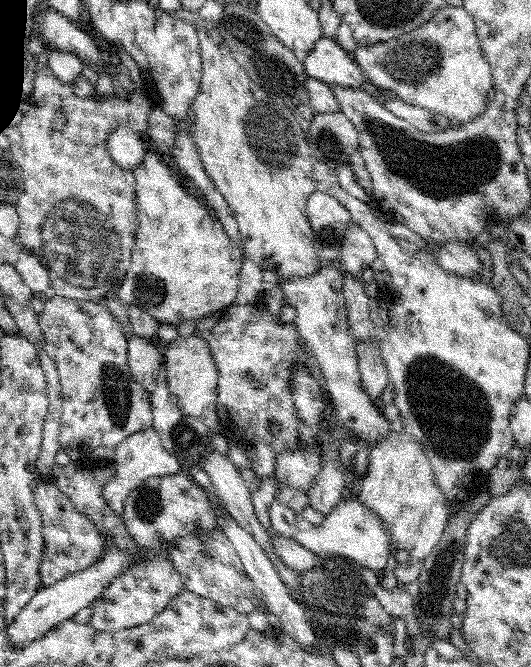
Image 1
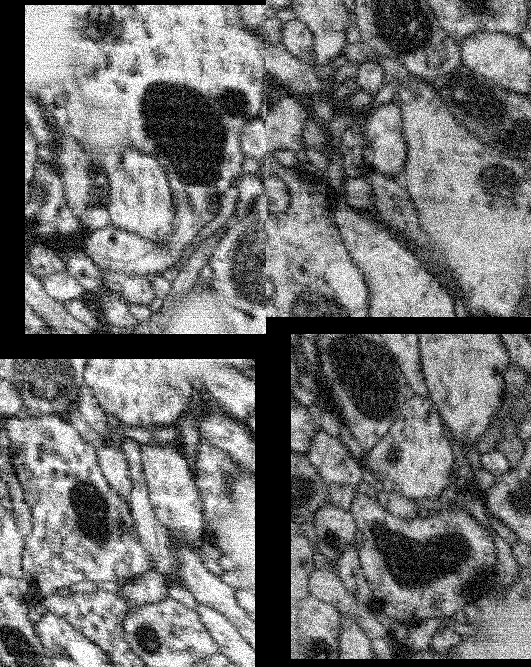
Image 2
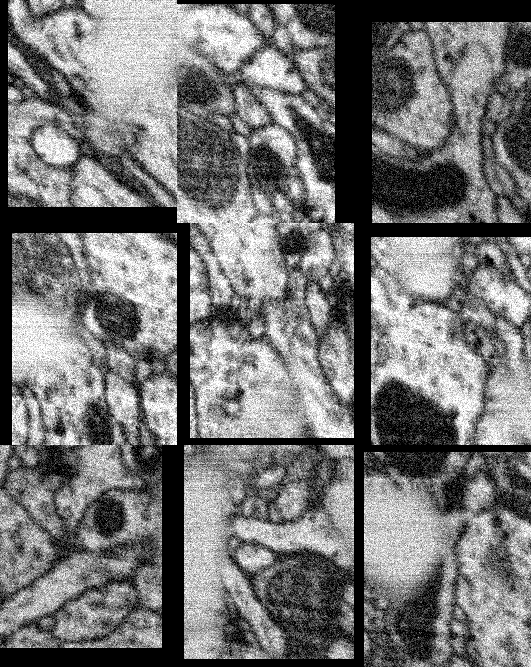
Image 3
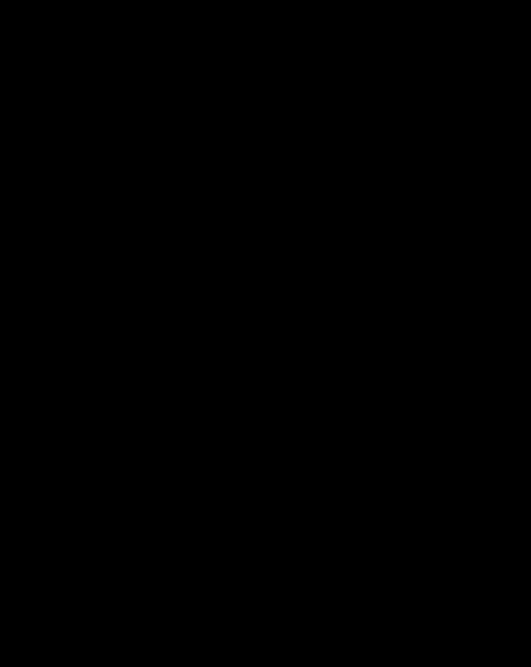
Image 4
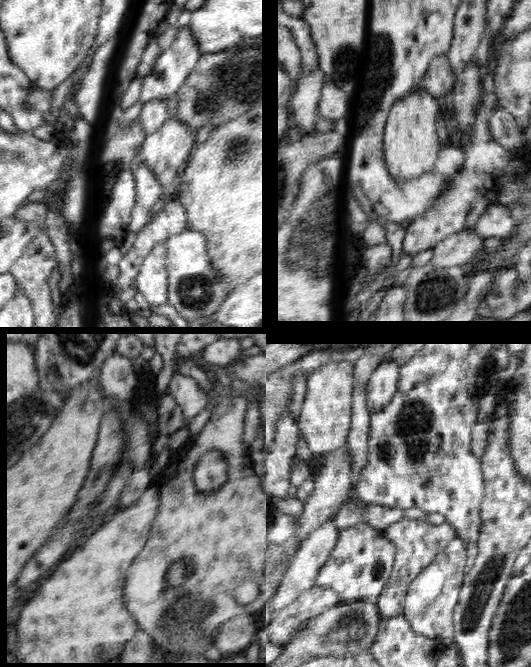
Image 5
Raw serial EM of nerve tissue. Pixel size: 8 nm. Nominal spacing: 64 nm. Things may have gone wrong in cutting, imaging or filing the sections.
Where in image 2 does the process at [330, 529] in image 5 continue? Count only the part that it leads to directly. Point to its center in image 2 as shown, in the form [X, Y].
[231, 643]

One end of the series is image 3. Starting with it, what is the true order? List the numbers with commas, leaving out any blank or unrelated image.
3, 1, 2, 5

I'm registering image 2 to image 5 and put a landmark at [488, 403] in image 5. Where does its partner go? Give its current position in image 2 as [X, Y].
[11, 484]

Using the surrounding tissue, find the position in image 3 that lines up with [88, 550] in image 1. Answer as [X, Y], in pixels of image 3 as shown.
[46, 559]

